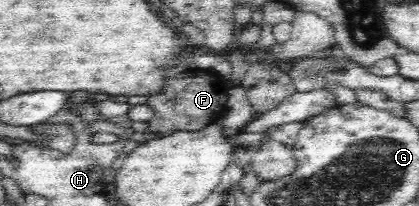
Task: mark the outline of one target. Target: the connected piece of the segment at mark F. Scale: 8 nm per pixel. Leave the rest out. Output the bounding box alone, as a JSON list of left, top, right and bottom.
[143,71,229,139]

